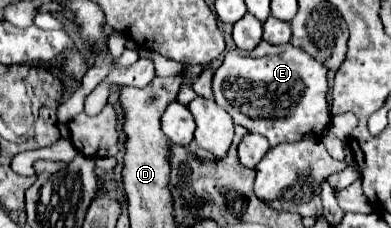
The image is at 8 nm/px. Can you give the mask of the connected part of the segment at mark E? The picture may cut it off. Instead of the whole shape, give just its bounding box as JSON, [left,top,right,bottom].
[213,40,329,146]

